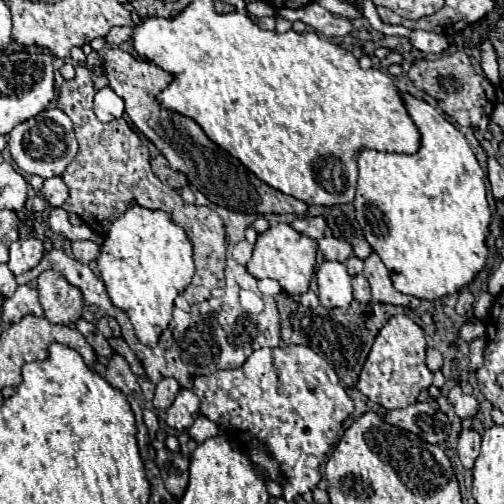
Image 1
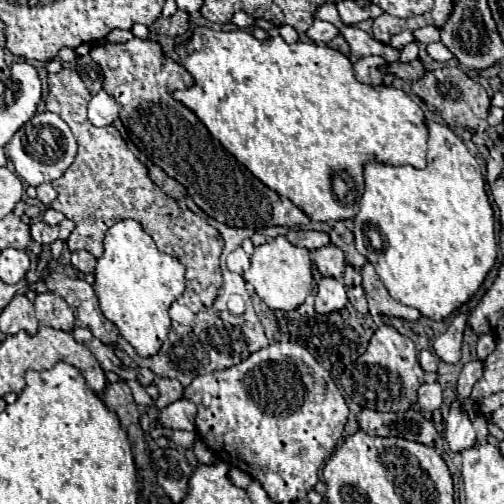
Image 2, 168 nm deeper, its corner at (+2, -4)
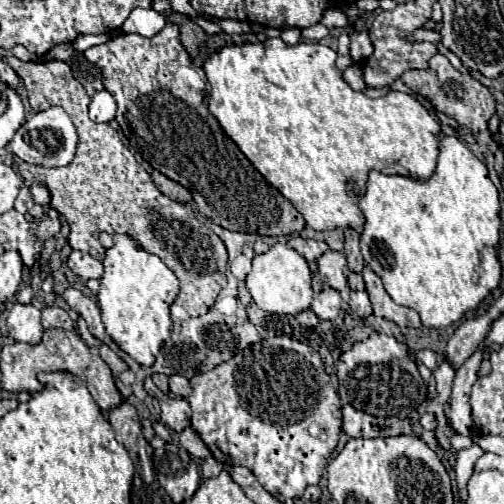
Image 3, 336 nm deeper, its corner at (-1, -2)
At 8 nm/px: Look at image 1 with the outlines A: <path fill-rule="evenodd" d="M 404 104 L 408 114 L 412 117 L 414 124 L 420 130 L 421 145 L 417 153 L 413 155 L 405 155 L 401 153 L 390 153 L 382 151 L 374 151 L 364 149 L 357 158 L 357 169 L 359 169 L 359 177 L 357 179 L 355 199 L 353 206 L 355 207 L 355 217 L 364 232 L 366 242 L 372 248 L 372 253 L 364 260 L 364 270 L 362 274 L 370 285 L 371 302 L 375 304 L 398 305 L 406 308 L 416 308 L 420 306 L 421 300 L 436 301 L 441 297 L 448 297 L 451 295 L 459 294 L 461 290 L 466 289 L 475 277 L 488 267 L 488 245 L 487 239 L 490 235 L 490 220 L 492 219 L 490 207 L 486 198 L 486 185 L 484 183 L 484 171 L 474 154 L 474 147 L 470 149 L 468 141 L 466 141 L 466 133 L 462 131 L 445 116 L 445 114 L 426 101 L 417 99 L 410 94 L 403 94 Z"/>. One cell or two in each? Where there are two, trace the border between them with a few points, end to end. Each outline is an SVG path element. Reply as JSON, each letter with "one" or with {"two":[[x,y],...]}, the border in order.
{"A":{"two":[[373,251],[388,271],[392,285],[398,291],[415,296],[420,300]]}}

